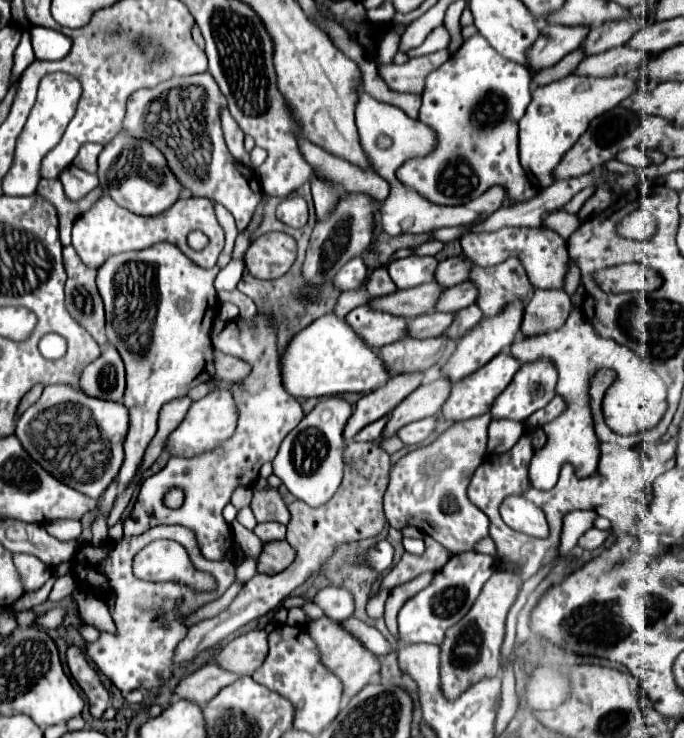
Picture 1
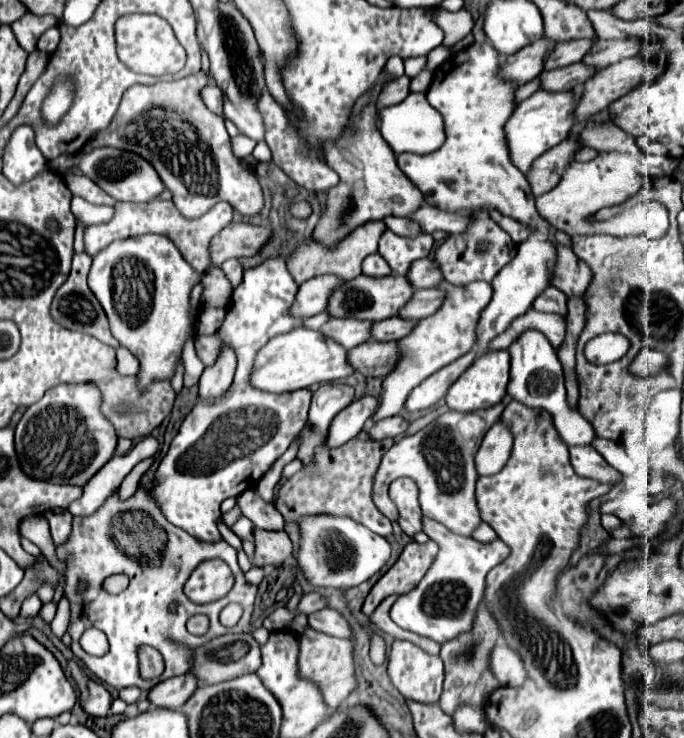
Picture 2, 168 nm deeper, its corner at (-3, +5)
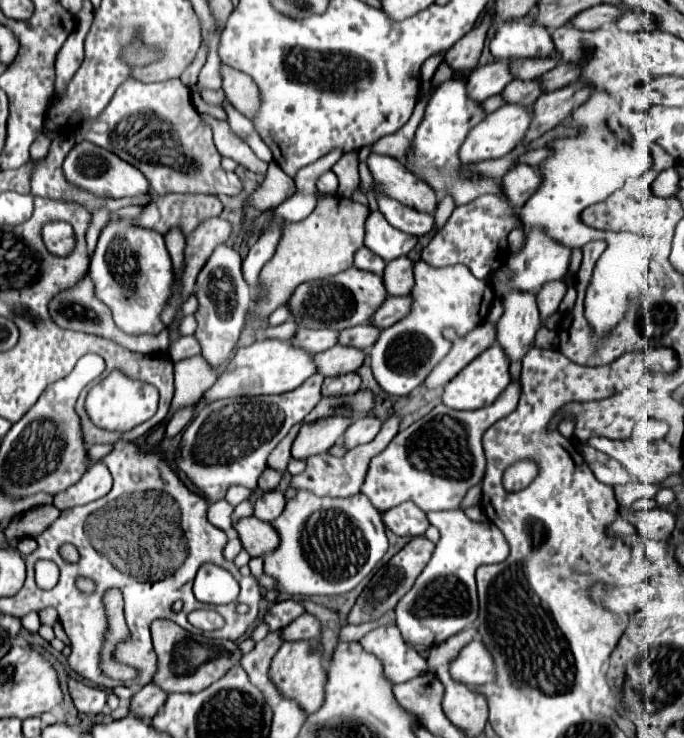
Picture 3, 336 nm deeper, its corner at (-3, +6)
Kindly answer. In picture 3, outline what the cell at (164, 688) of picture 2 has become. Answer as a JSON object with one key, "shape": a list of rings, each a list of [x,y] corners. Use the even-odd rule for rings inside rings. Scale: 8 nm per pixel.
{"shape":[[[149,683],[133,695],[131,711],[143,719],[153,719],[159,713],[159,709],[165,705],[167,695],[169,695],[167,691],[163,691],[155,683]]]}

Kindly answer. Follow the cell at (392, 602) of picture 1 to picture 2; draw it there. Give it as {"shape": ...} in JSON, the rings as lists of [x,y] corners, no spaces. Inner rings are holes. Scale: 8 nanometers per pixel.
{"shape":[[[397,596],[385,598],[385,600],[377,606],[377,610],[369,616],[371,624],[375,624],[379,630],[383,630],[385,634],[389,634],[389,636],[393,636],[393,638],[409,640],[409,642],[417,644],[419,648],[423,648],[425,652],[429,652],[429,638],[423,638],[423,636],[419,636],[419,634],[413,634],[413,632],[409,632],[409,630],[403,630],[403,628],[399,628],[399,626],[389,618],[389,608],[391,608],[391,604],[393,604],[395,600],[397,600]]]}

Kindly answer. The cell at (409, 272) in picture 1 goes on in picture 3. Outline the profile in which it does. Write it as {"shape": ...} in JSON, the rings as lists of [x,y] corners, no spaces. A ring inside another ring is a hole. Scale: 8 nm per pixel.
{"shape":[[[373,211],[367,219],[365,245],[385,263],[389,263],[397,257],[409,255],[409,251],[413,251],[417,245],[417,237],[391,227],[387,219],[383,219],[383,213]]]}

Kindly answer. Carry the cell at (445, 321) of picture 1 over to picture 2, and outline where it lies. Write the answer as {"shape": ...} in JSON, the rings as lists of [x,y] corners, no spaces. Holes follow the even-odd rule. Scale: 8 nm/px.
{"shape":[[[399,316],[381,320],[381,322],[373,322],[373,326],[371,326],[371,340],[375,340],[375,342],[401,340],[403,336],[407,336],[411,332],[411,328],[415,324],[417,324],[415,320],[403,320]]]}

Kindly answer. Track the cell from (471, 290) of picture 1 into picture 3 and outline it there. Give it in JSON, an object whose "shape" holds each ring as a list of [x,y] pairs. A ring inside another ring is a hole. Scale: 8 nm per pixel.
{"shape":[[[405,295],[405,297],[391,297],[387,299],[387,303],[383,303],[383,307],[379,307],[379,311],[371,317],[371,323],[375,323],[377,327],[385,329],[395,325],[399,319],[407,317],[411,313],[413,307],[413,297]]]}

